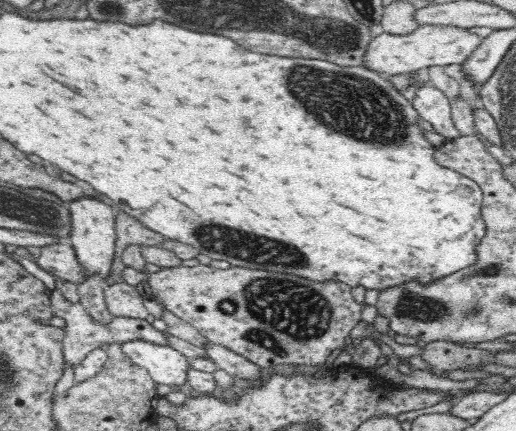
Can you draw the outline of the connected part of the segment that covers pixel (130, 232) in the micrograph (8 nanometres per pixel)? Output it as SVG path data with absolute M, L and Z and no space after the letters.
M119 211L115 219L116 240L115 240L115 260L113 263L113 274L106 279L105 285L123 281L121 272L125 268L121 254L126 246L132 244L159 245L166 240L165 236L147 228L140 220L133 218L126 212Z

